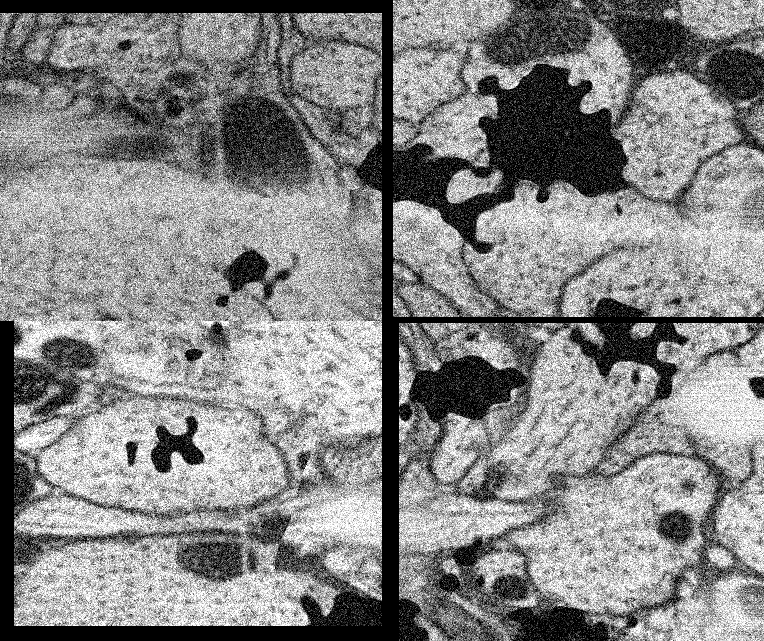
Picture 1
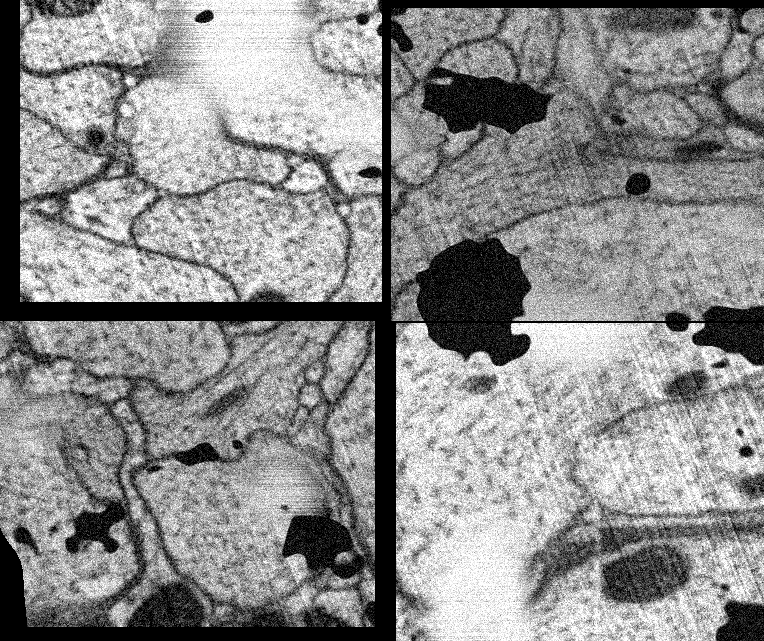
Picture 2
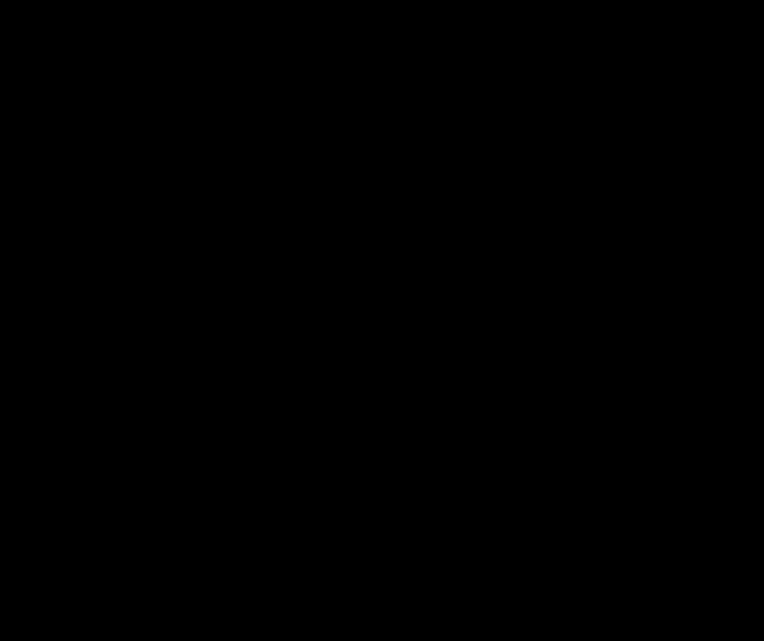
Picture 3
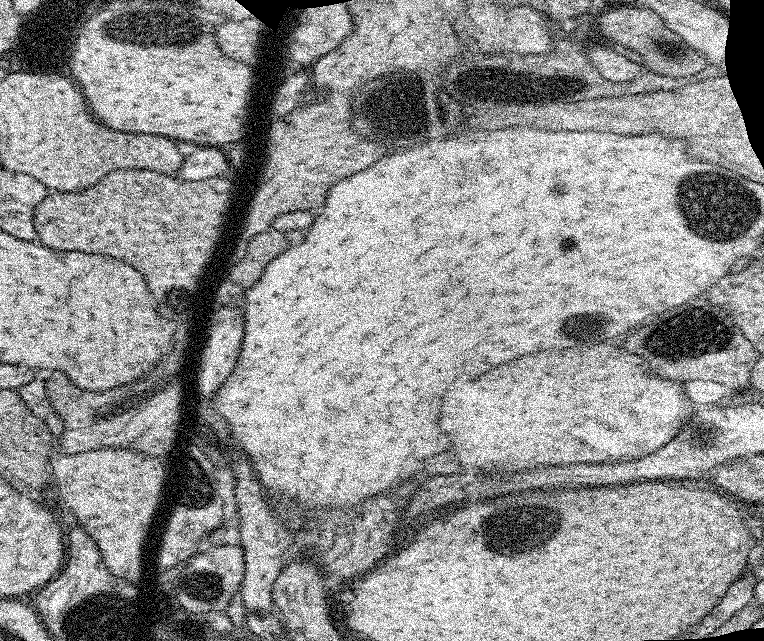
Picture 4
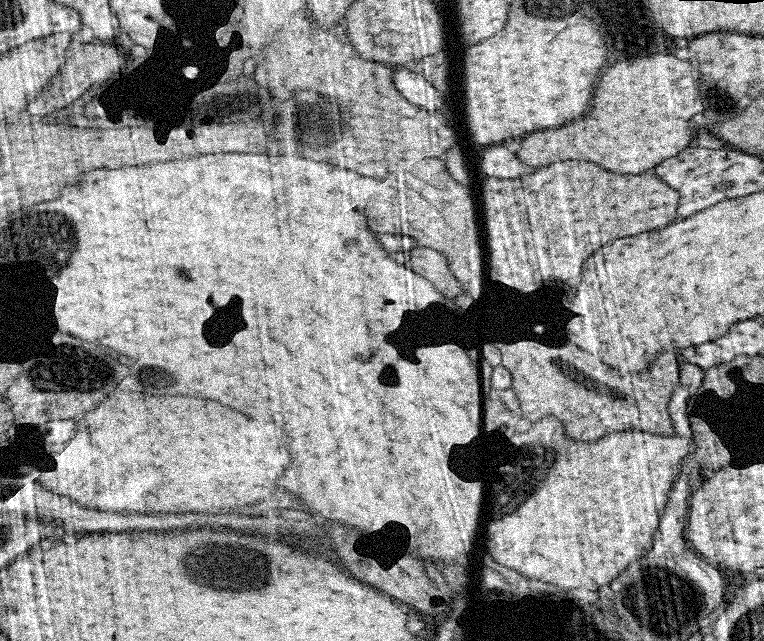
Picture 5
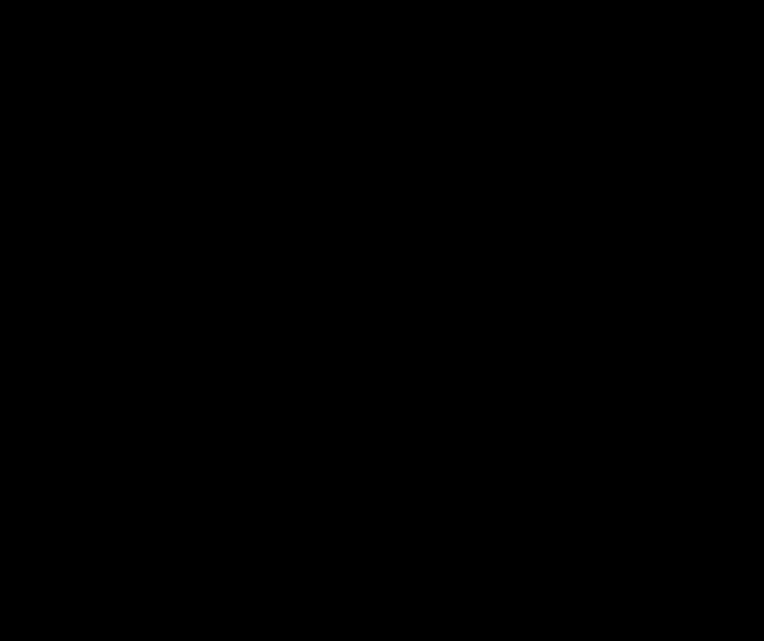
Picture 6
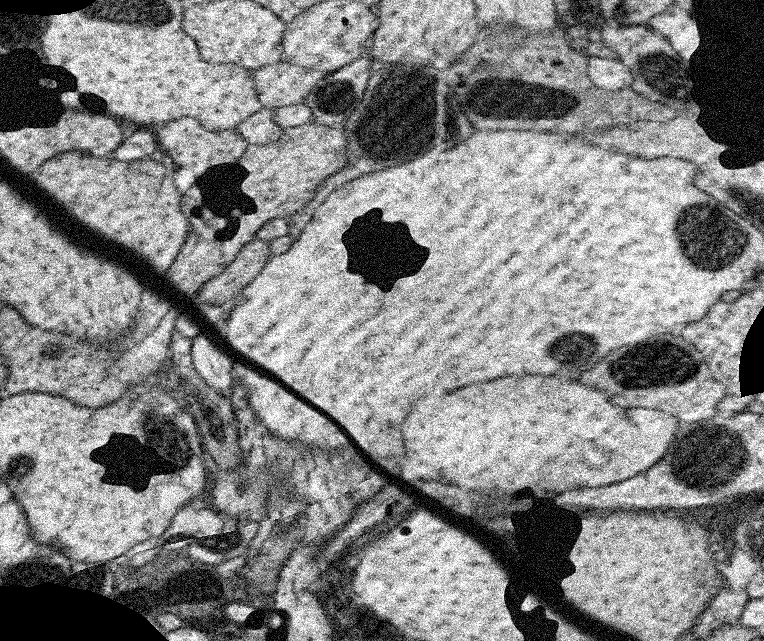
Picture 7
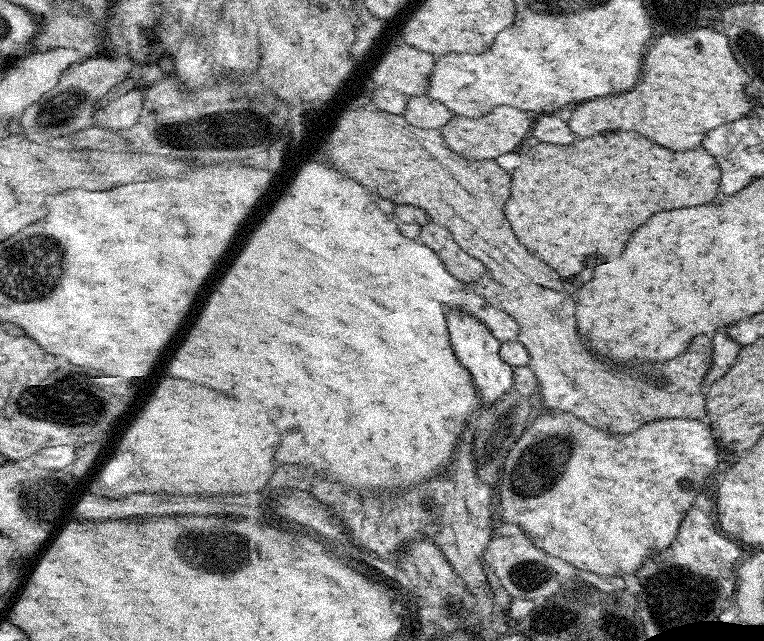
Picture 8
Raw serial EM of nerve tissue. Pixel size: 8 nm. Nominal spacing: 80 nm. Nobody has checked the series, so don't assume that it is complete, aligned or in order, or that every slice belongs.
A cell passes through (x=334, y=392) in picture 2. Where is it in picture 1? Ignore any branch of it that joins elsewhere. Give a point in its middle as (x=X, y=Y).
(x=464, y=438)

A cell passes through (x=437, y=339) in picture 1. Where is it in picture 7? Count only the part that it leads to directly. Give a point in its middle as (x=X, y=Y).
(x=250, y=262)

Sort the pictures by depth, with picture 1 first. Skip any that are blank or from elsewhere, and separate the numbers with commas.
1, 7, 8, 4, 5, 2

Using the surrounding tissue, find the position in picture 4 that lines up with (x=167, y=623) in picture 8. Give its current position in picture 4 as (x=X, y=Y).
(x=579, y=597)

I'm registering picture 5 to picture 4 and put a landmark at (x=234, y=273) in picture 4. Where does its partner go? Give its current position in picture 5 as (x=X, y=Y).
(x=464, y=291)

